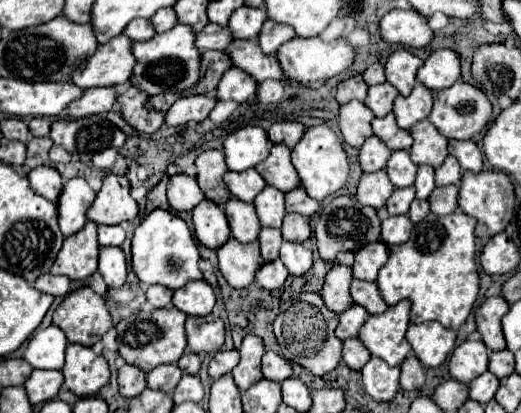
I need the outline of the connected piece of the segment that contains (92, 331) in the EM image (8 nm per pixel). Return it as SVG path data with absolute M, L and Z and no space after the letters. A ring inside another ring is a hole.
M83 286L57 306L53 312L53 324L65 332L69 342L93 346L113 326L113 320L105 306L105 298L95 294L89 286ZM81 338L89 338L89 342Z

